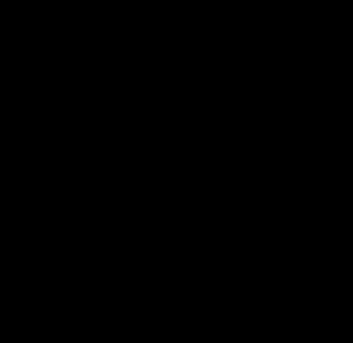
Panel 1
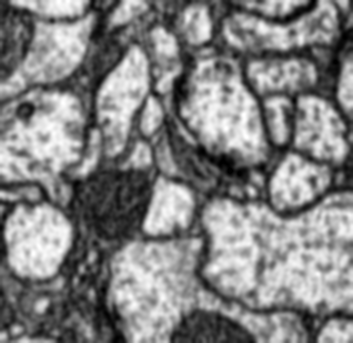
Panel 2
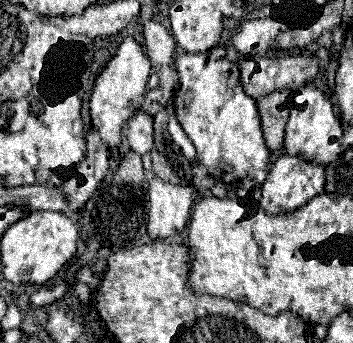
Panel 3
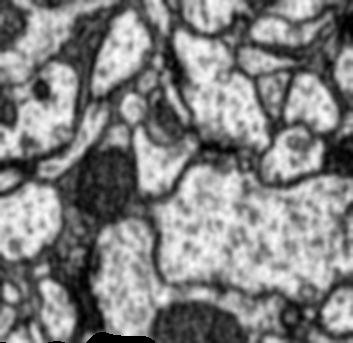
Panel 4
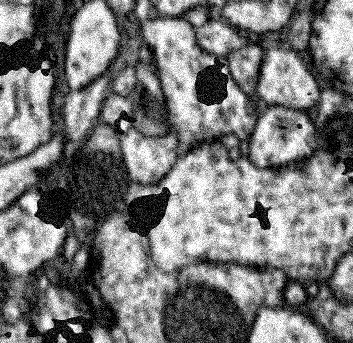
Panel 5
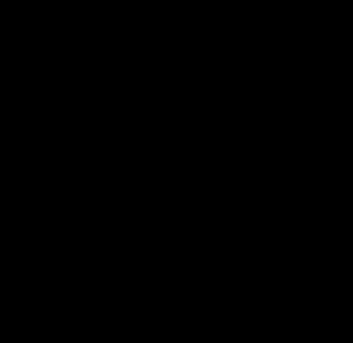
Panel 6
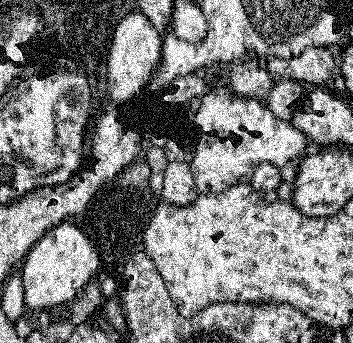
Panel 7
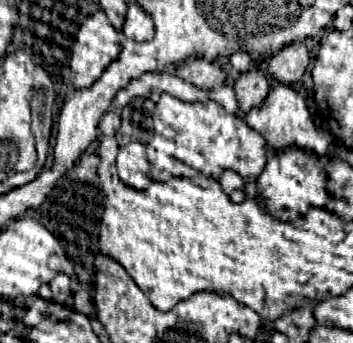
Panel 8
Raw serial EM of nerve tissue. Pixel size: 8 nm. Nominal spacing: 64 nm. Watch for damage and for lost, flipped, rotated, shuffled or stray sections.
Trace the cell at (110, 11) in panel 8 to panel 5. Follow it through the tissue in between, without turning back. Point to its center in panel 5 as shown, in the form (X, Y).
(120, 0)

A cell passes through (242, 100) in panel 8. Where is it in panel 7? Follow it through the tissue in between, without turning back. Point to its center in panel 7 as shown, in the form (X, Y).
(285, 97)

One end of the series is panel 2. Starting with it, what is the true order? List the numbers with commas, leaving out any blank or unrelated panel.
2, 3, 4, 5, 7, 8

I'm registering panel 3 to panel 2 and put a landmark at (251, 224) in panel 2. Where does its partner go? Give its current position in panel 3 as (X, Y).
(241, 228)

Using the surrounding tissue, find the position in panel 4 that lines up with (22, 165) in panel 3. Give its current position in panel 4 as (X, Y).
(17, 141)

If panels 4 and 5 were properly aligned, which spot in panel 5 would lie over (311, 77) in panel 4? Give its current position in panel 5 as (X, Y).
(285, 54)

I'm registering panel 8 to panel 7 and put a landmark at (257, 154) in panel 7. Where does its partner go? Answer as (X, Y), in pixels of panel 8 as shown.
(220, 153)

